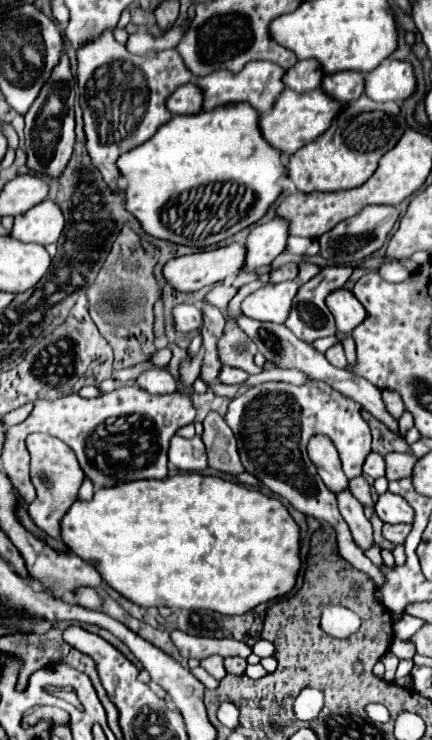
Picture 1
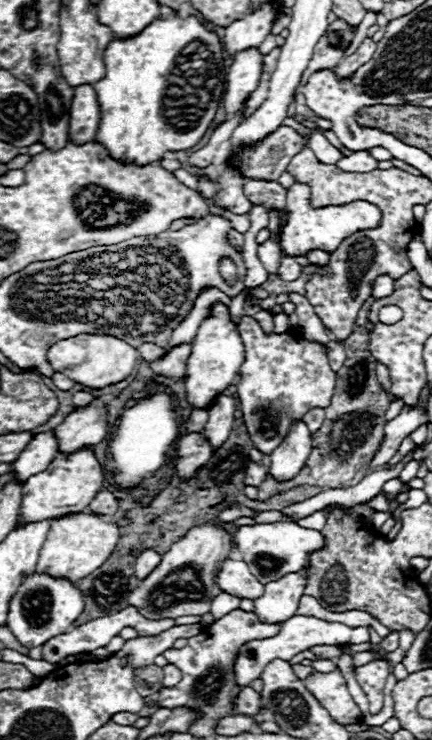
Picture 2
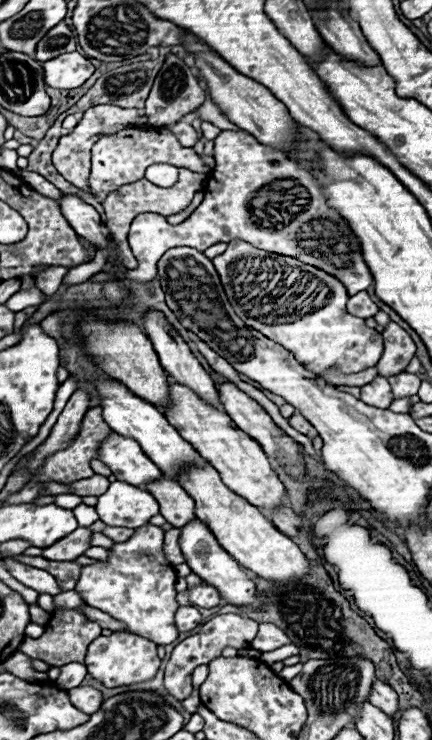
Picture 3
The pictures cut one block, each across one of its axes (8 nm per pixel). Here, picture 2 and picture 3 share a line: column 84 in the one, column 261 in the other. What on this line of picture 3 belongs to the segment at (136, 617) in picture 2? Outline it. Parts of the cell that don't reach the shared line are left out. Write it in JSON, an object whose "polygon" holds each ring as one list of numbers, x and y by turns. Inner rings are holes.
{"polygon":[[260,624,260,630,252,640,252,648,260,652,272,652,284,644,290,644,290,638,274,624]]}

